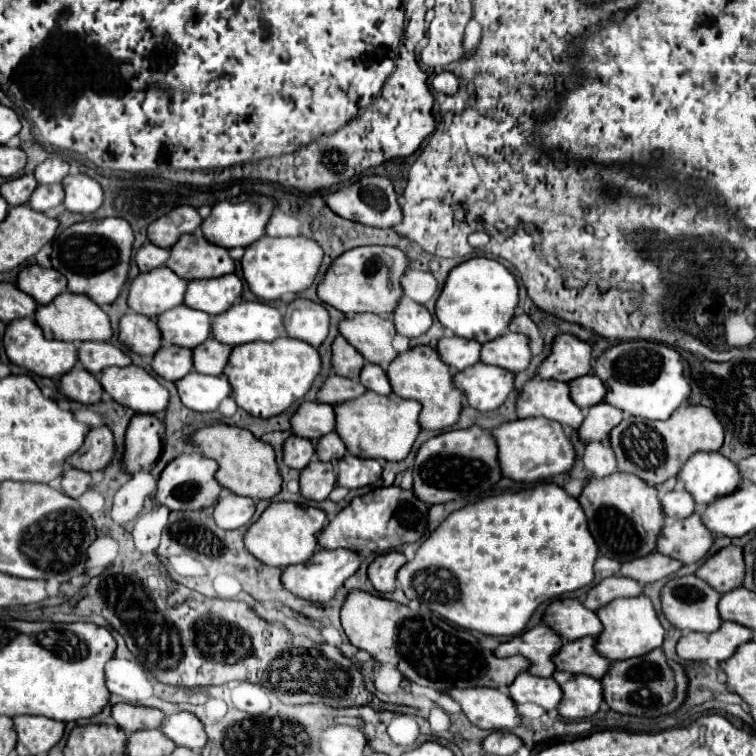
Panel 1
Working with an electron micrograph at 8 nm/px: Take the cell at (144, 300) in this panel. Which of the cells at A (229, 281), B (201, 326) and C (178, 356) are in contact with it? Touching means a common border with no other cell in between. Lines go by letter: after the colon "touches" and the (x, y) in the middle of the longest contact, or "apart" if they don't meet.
A: touches (185, 292)
B: touches (169, 310)
C: apart

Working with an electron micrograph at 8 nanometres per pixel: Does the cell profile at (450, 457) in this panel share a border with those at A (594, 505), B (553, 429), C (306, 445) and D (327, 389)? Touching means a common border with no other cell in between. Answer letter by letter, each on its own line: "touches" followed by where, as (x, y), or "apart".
A: apart
B: touches (498, 452)
C: apart
D: apart

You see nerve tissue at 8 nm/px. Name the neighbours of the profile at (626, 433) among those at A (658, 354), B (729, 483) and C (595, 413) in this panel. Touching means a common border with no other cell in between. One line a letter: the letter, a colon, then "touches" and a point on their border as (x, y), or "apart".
A: touches (656, 419)
B: touches (693, 454)
C: touches (615, 427)

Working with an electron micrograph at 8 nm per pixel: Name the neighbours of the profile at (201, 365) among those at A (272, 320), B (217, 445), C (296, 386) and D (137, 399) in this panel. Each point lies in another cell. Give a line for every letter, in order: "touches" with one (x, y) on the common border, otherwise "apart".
A: touches (221, 342)
B: apart
C: touches (228, 360)
D: apart

